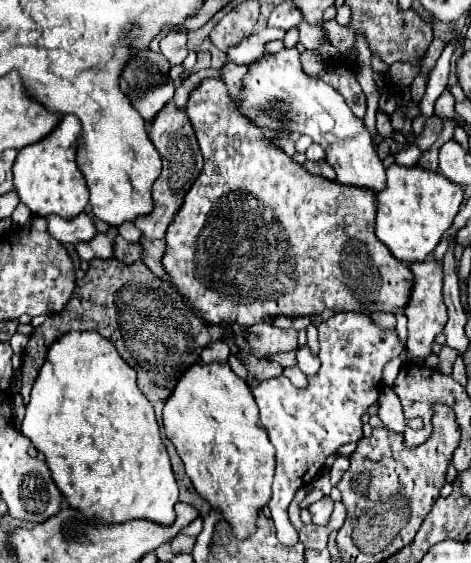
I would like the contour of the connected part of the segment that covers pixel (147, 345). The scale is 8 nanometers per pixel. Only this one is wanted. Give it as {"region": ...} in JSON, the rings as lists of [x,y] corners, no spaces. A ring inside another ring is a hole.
{"region":[[[94,259],[88,273],[82,277],[82,281],[78,281],[66,309],[54,313],[52,317],[48,317],[48,313],[32,317],[30,324],[34,327],[40,325],[40,337],[36,337],[34,329],[22,353],[20,395],[24,399],[24,405],[28,403],[30,389],[50,345],[68,331],[96,331],[112,341],[120,357],[138,373],[138,387],[150,403],[168,399],[172,387],[176,387],[176,381],[180,379],[180,373],[196,365],[204,347],[212,343],[196,339],[206,329],[206,323],[200,323],[200,319],[182,301],[178,291],[158,279],[144,263],[128,267],[116,259]]]}

